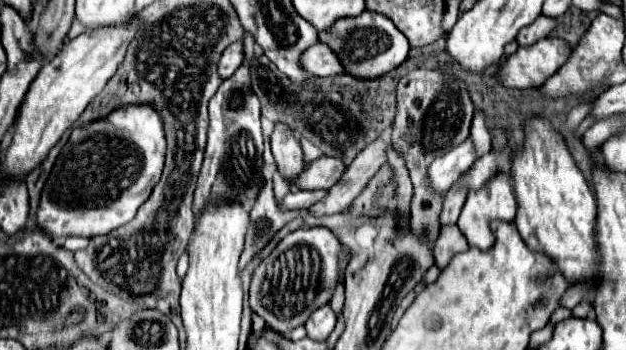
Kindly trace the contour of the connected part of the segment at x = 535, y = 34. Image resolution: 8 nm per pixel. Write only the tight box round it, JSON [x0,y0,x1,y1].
[517,16,555,46]

